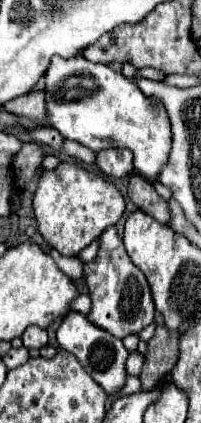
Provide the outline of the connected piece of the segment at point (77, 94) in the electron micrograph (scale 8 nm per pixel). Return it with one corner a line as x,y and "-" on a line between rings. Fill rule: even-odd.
54,56
46,70
46,122
26,120
28,128
54,128
62,138
84,144
100,152
108,148
128,148
134,154
134,166
148,180
156,180
160,168
168,160
172,134
166,110
146,98
138,86
114,72
108,64
88,62
84,56
70,60

